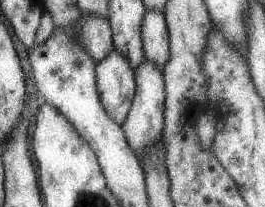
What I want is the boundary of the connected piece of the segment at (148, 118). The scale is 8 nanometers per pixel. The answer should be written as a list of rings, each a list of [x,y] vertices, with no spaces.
[[[144,59],[140,62],[140,66],[133,69],[133,72],[135,74],[135,92],[126,119],[120,125],[120,128],[126,143],[138,158],[146,146],[154,144],[156,140],[160,140],[162,137],[162,129],[164,129],[163,100],[165,94],[162,72],[154,62]]]

